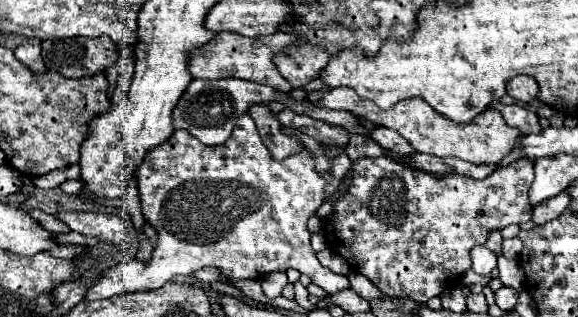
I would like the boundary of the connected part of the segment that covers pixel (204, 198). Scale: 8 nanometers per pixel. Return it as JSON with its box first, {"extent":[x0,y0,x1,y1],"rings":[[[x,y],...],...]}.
{"extent":[85,114,351,300],"rings":[[[249,114],[237,118],[237,124],[235,124],[235,128],[233,128],[233,134],[229,136],[229,140],[227,140],[225,144],[219,144],[219,146],[205,146],[205,144],[201,144],[197,138],[189,136],[187,132],[173,132],[173,136],[171,136],[167,142],[159,144],[157,148],[153,148],[153,150],[145,156],[145,160],[143,160],[143,164],[137,168],[135,176],[137,176],[137,182],[141,180],[139,196],[141,196],[143,216],[145,216],[145,220],[147,220],[147,222],[157,230],[157,234],[161,232],[161,234],[157,236],[157,242],[155,242],[153,256],[151,256],[151,260],[147,262],[132,259],[129,260],[129,262],[119,262],[119,264],[107,268],[107,270],[105,270],[105,272],[103,272],[103,274],[101,274],[101,276],[99,276],[99,278],[89,286],[89,288],[87,288],[87,292],[85,292],[85,300],[113,298],[113,296],[123,294],[123,292],[157,290],[157,288],[161,288],[161,286],[163,286],[165,282],[169,282],[169,280],[181,280],[183,276],[193,276],[197,270],[207,268],[207,266],[217,268],[219,274],[225,276],[225,278],[241,278],[241,280],[261,280],[261,278],[267,276],[269,272],[295,268],[295,270],[299,270],[301,274],[309,276],[313,284],[321,286],[321,288],[323,288],[325,292],[329,292],[329,294],[335,294],[335,292],[341,292],[341,290],[345,290],[345,288],[351,288],[347,276],[339,276],[339,274],[335,274],[335,272],[331,272],[329,268],[323,268],[323,266],[319,264],[319,260],[317,260],[317,256],[315,256],[315,252],[313,252],[313,248],[311,248],[311,244],[309,244],[307,220],[309,220],[309,216],[313,216],[315,210],[323,204],[323,190],[325,190],[325,184],[331,182],[331,174],[327,174],[327,176],[317,174],[317,172],[315,172],[315,158],[313,158],[307,150],[303,150],[303,152],[299,152],[299,154],[293,154],[293,156],[289,156],[289,158],[285,158],[285,160],[281,160],[281,162],[279,162],[279,160],[271,160],[269,150],[263,146],[261,138],[259,138],[259,132],[257,132],[257,128],[255,128],[255,122],[253,122],[253,118],[251,118]]]}

